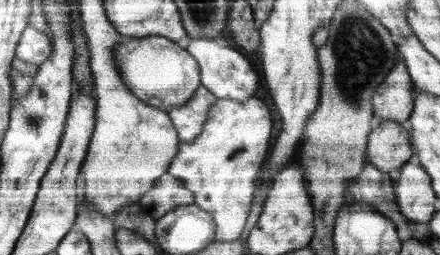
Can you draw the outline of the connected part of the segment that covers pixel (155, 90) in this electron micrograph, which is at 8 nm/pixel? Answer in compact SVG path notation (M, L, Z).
M122 36L115 48L117 69L128 88L149 106L170 112L171 108L186 105L202 84L202 71L196 58L172 39L164 36L131 38Z

